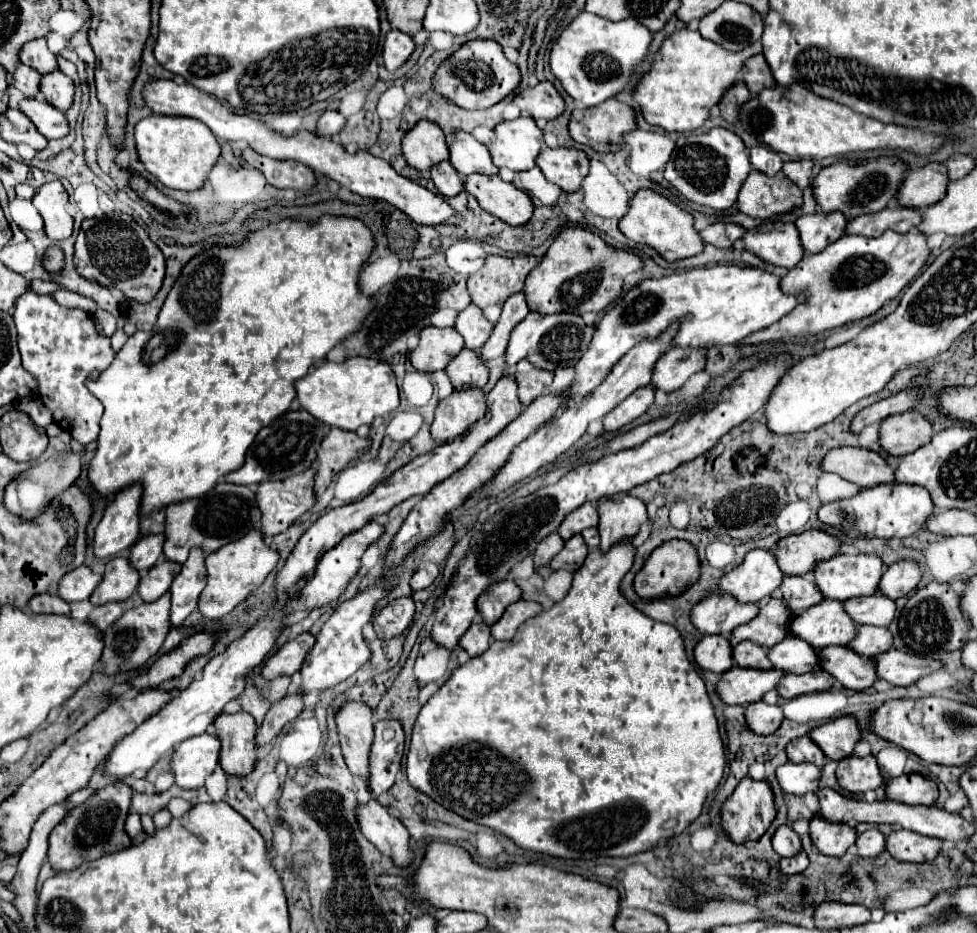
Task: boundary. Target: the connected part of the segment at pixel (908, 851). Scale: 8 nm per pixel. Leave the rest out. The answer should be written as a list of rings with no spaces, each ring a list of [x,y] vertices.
[[[899,829],[893,831],[887,837],[887,851],[897,859],[897,857],[907,857],[899,861],[911,861],[911,863],[929,863],[935,861],[937,855],[941,853],[943,841],[919,835],[915,831]]]

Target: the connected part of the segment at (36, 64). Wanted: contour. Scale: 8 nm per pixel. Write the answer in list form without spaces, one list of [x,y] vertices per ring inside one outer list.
[[[35,39],[35,41],[29,41],[27,45],[23,45],[23,49],[19,51],[19,57],[21,57],[21,63],[33,67],[41,75],[57,69],[55,55],[47,49],[45,39]]]

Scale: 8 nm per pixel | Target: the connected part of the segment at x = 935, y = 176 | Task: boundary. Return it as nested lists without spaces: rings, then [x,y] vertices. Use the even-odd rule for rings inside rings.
[[[927,163],[921,169],[913,169],[907,173],[897,199],[903,207],[929,207],[945,197],[949,185],[947,167],[943,163]]]

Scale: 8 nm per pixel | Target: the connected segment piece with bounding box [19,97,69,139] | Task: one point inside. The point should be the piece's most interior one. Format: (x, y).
(51, 122)

